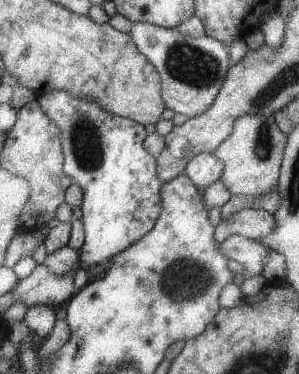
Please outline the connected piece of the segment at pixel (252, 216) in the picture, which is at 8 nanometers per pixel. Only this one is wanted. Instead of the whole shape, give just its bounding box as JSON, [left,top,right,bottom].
[215,206,275,243]

